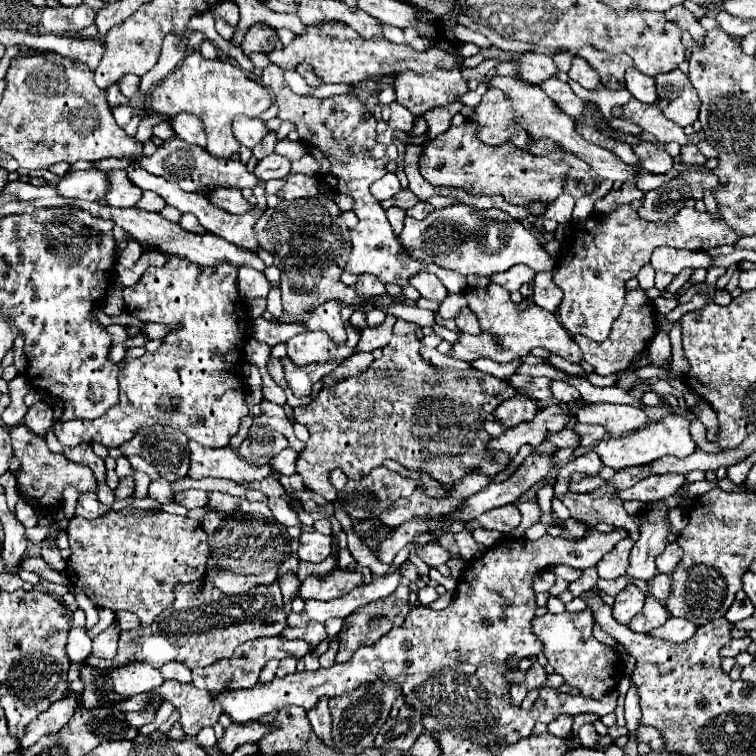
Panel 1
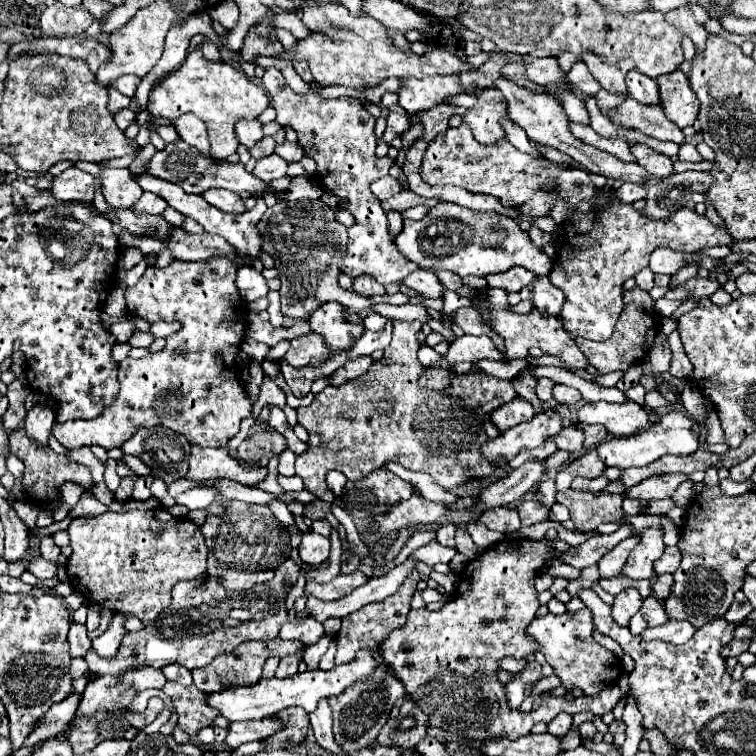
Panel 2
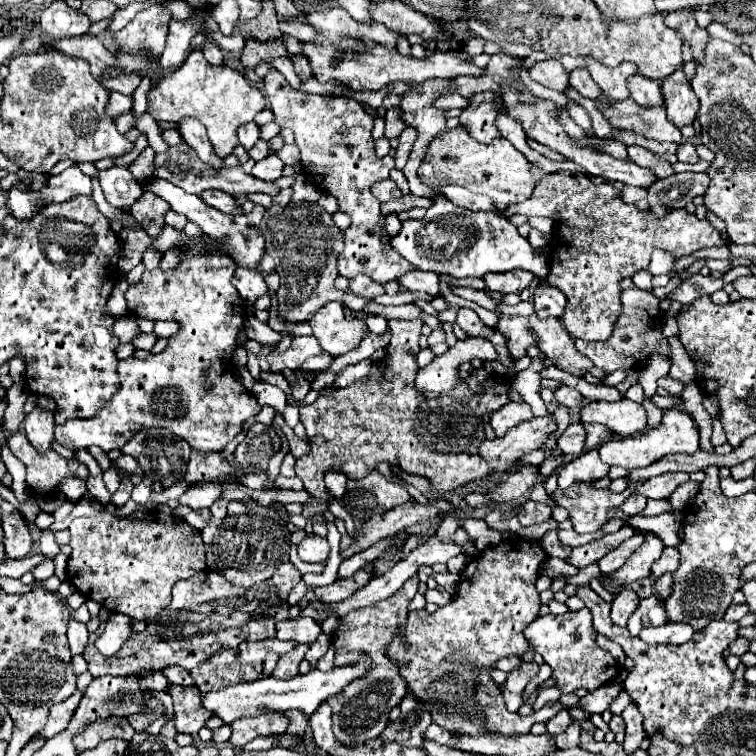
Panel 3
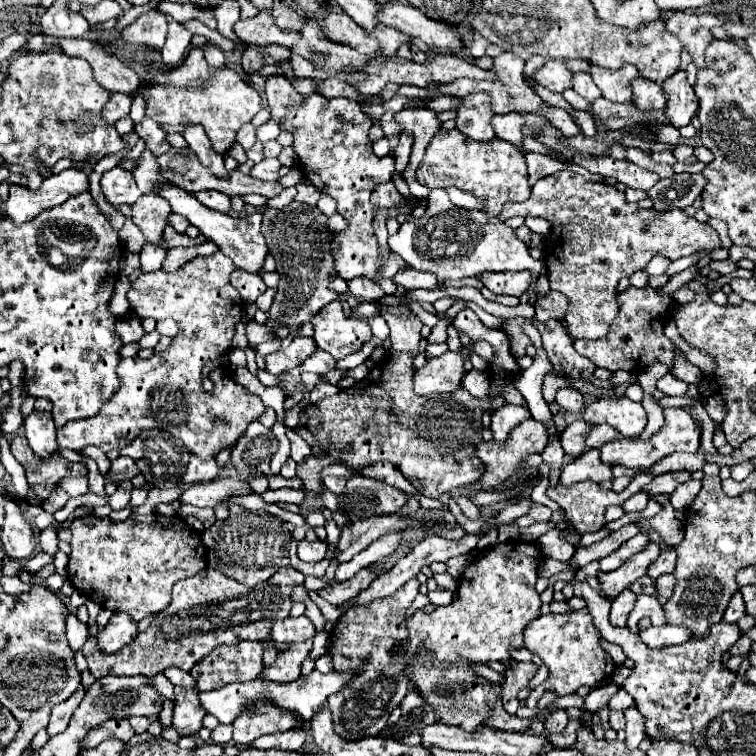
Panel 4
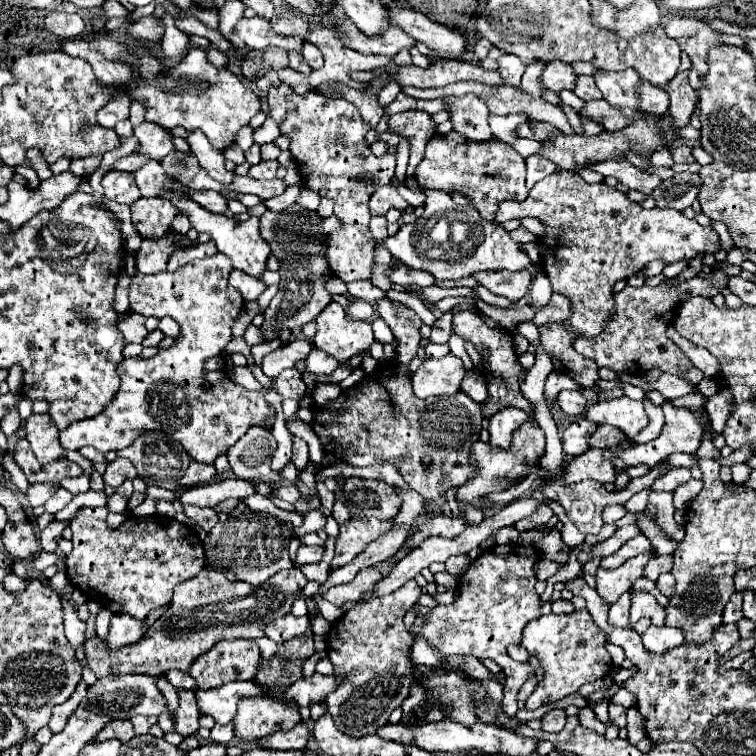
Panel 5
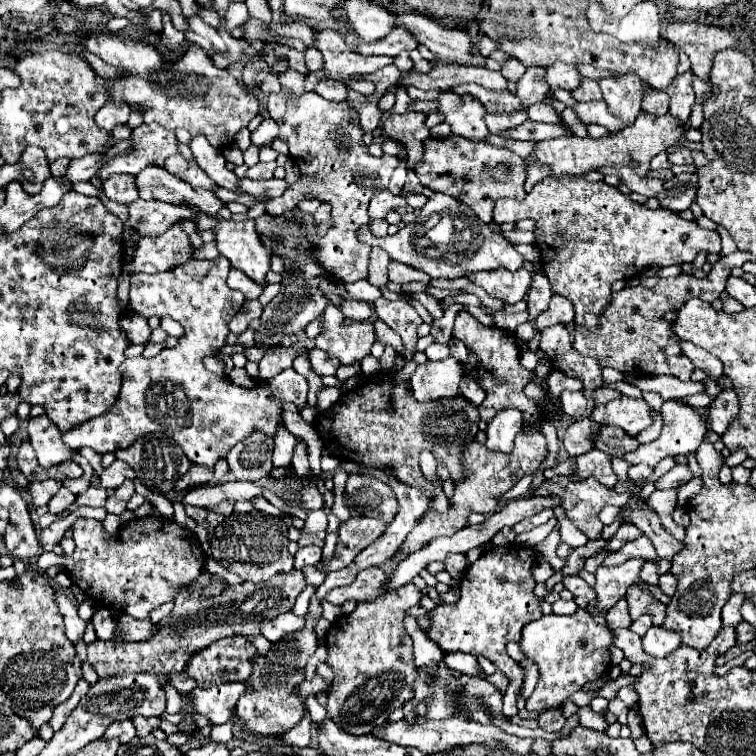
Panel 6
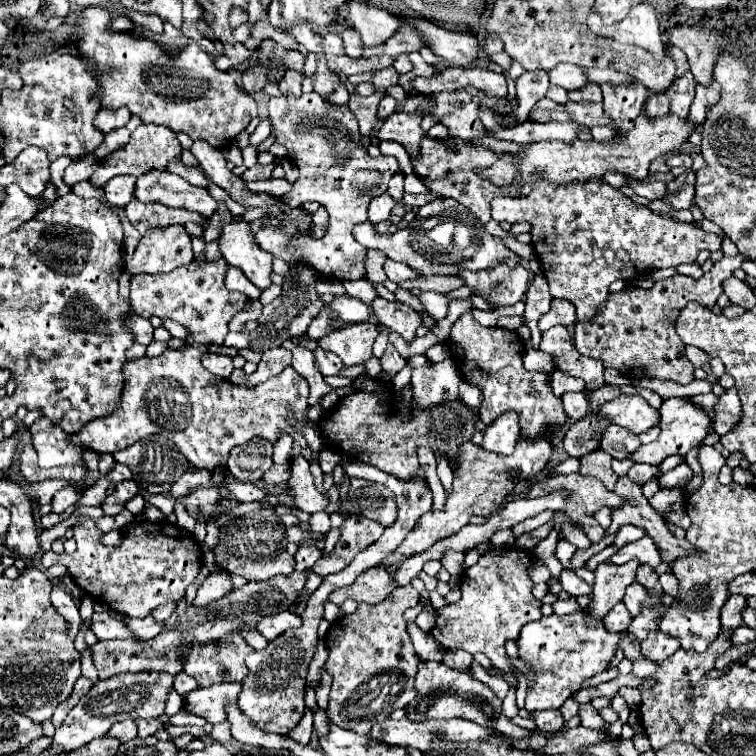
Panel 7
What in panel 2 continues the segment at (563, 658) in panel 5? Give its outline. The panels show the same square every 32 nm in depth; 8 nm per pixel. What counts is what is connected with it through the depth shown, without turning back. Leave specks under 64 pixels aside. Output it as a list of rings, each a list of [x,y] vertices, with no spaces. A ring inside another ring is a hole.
[[[582,608],[580,612],[564,612],[560,616],[546,614],[540,618],[534,618],[528,626],[528,634],[538,642],[538,650],[544,654],[546,662],[554,668],[554,674],[560,678],[562,686],[572,692],[574,688],[582,688],[586,694],[596,694],[606,686],[612,686],[622,676],[622,662],[602,648],[594,636],[594,624],[592,624],[592,612],[588,608]]]

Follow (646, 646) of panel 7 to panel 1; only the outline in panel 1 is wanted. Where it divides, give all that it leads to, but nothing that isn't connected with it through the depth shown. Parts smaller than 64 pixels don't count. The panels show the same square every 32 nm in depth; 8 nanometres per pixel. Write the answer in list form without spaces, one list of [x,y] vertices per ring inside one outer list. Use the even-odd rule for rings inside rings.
[[[668,618],[668,622],[664,626],[654,628],[646,634],[664,638],[664,640],[672,640],[676,644],[676,642],[686,642],[694,632],[696,632],[696,626],[692,622],[688,622],[686,618]]]

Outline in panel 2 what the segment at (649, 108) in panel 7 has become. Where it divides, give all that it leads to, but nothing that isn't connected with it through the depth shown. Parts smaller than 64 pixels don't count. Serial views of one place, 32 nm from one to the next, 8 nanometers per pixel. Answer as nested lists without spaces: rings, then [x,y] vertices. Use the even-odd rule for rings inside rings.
[[[632,70],[626,76],[626,86],[628,94],[638,100],[640,104],[660,104],[660,92],[658,92],[658,82],[654,78],[648,78],[640,74],[638,70]]]

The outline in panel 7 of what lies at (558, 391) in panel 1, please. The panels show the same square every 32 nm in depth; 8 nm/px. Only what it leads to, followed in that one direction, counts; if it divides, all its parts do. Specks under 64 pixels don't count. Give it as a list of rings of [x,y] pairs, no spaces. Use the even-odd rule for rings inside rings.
[[[568,392],[562,396],[562,404],[566,414],[572,420],[582,420],[588,414],[588,400],[584,392]]]

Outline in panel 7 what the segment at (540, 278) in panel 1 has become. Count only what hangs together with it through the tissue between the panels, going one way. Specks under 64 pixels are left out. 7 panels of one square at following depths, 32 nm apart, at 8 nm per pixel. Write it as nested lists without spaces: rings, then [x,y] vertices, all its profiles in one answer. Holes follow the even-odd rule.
[[[554,298],[550,310],[540,318],[538,326],[540,326],[542,332],[546,332],[546,330],[552,328],[552,326],[562,324],[562,326],[568,328],[568,326],[574,326],[576,322],[578,322],[578,320],[576,320],[576,308],[574,308],[574,304],[568,302],[568,300]]]

